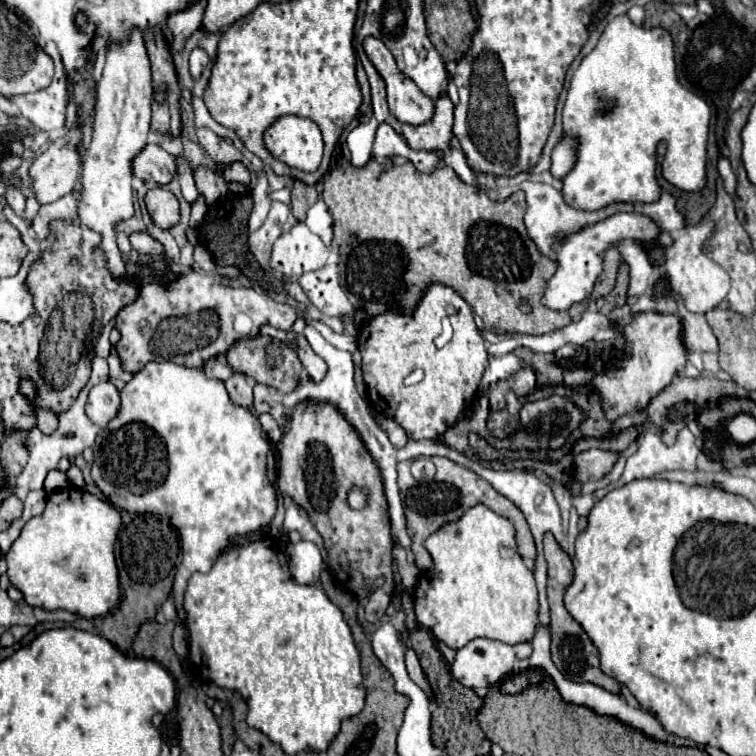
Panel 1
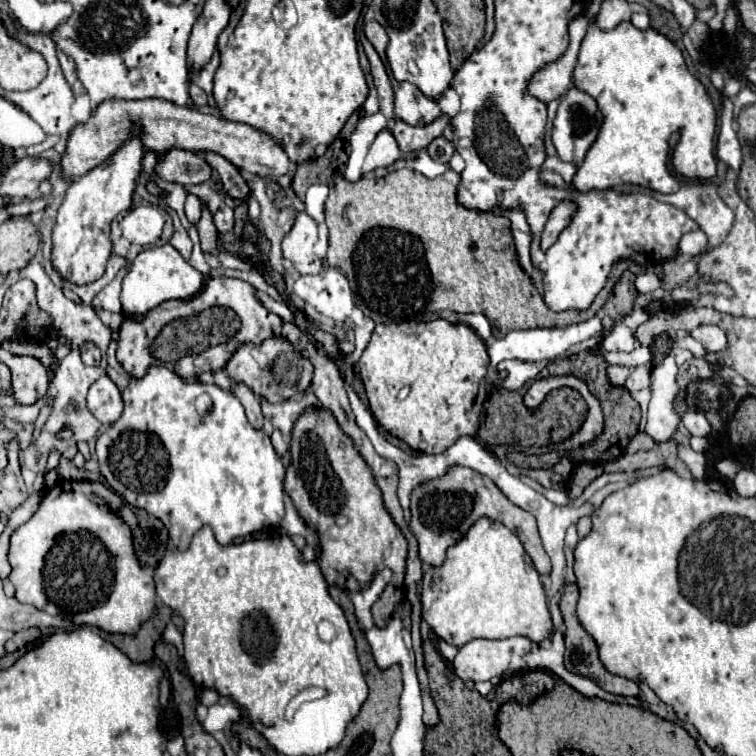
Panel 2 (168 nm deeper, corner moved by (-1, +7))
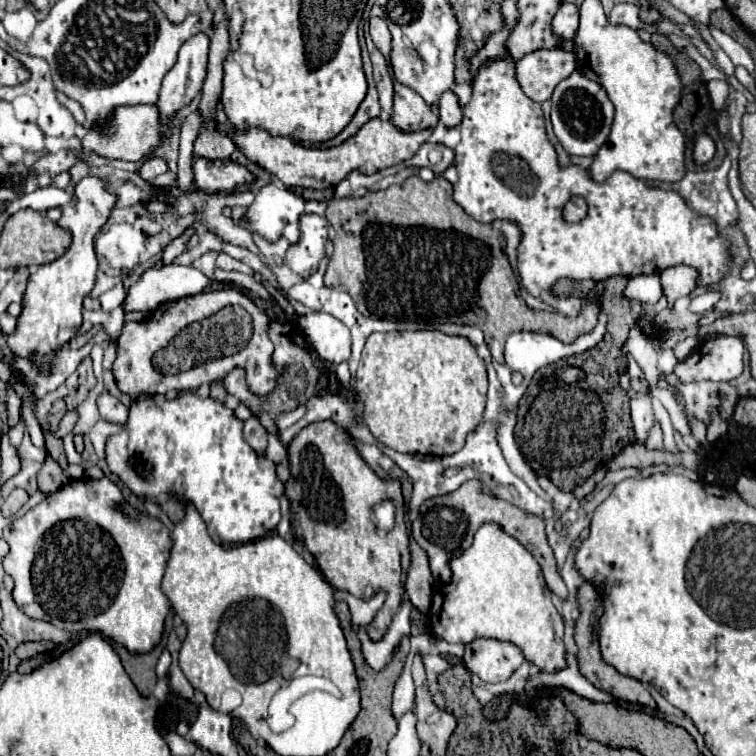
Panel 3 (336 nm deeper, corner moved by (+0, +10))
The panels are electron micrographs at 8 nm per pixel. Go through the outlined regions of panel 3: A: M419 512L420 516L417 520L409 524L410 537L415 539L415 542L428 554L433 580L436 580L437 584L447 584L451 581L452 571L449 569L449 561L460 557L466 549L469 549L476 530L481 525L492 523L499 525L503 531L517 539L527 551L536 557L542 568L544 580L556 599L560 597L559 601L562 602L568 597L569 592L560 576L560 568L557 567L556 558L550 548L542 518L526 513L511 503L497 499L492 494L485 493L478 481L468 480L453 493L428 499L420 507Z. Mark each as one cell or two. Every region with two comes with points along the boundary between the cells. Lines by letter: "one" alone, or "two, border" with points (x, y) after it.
A: one

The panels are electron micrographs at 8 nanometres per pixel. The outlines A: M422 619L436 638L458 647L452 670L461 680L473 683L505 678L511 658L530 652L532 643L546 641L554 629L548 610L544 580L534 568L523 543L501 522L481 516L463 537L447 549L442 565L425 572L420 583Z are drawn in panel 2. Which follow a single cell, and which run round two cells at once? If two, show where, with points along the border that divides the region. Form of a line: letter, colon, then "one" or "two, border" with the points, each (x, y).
A: two, border (532, 642), (522, 635), (506, 638), (481, 637), (471, 639), (458, 647)

